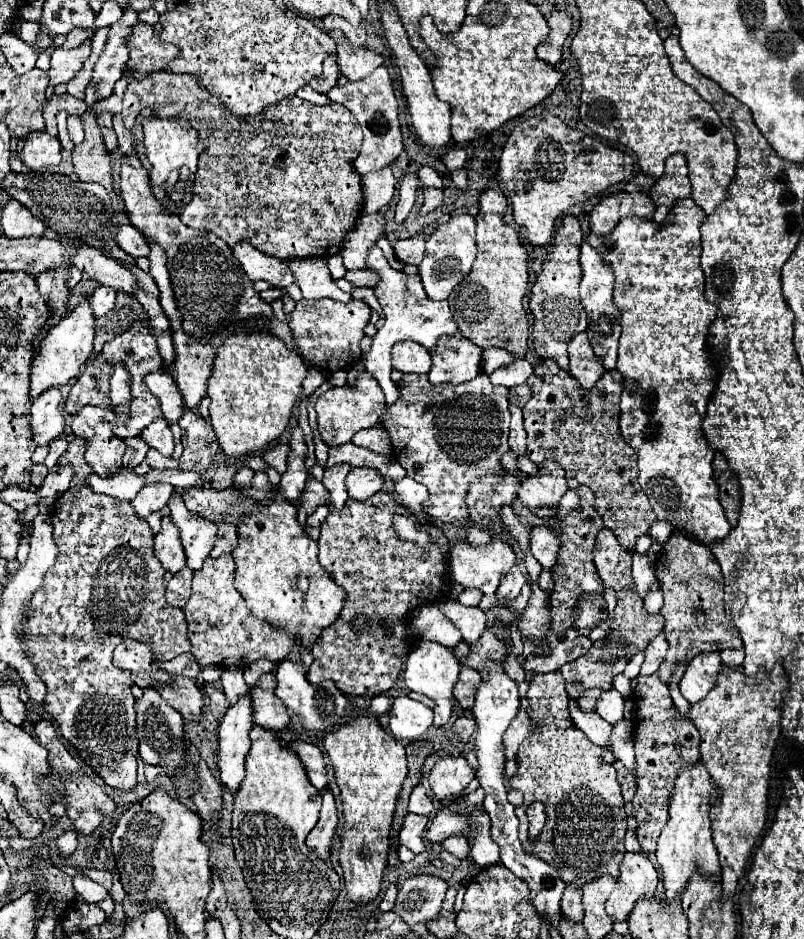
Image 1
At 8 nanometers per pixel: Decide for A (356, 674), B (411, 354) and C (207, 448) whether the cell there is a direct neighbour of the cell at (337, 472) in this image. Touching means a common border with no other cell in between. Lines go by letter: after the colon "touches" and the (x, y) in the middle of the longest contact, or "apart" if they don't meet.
A: touches (329, 498)
B: apart
C: apart

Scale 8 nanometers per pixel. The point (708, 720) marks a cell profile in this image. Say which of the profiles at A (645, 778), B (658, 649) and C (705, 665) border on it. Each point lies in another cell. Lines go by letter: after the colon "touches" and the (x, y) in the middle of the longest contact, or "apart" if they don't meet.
A: touches (699, 736)
B: apart
C: touches (710, 689)

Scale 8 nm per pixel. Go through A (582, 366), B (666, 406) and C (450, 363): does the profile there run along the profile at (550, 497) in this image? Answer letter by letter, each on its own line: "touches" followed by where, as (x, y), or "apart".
A: apart
B: apart
C: apart

